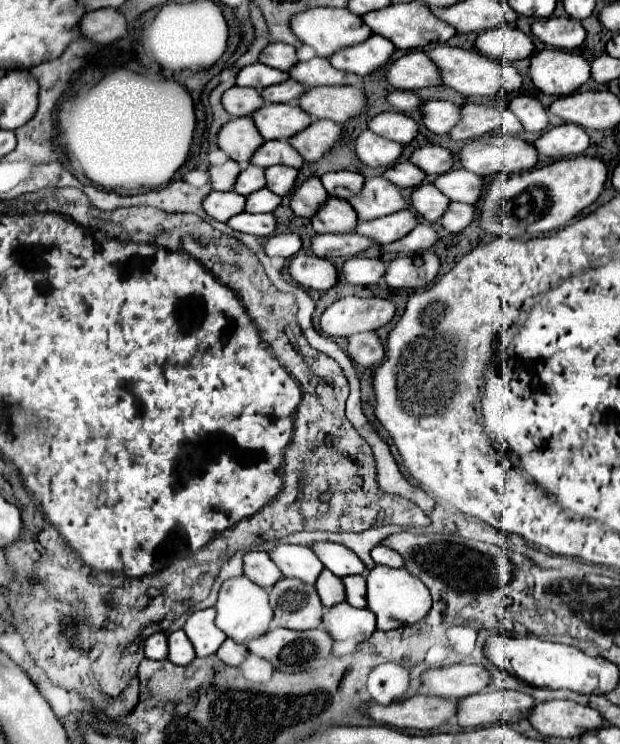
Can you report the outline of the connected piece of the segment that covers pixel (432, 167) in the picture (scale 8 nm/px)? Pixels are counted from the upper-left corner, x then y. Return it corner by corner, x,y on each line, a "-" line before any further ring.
423,146
413,152
409,158
417,168
421,168
429,176
439,176
451,170
453,154
441,146

